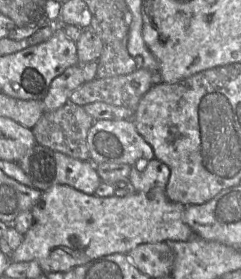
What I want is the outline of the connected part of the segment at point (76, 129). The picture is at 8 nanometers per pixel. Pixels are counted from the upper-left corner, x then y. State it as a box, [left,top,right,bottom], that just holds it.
[32,102,94,161]

